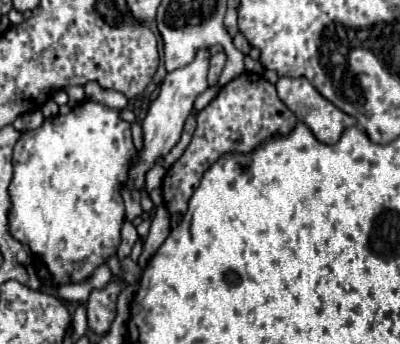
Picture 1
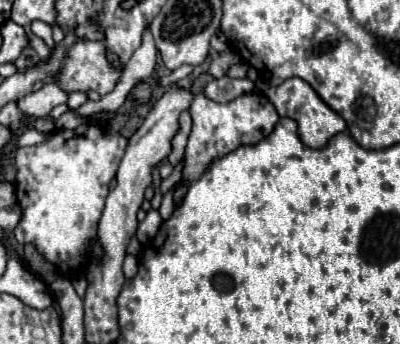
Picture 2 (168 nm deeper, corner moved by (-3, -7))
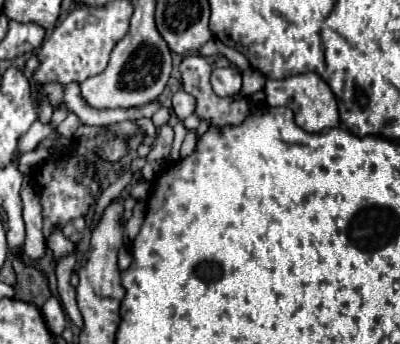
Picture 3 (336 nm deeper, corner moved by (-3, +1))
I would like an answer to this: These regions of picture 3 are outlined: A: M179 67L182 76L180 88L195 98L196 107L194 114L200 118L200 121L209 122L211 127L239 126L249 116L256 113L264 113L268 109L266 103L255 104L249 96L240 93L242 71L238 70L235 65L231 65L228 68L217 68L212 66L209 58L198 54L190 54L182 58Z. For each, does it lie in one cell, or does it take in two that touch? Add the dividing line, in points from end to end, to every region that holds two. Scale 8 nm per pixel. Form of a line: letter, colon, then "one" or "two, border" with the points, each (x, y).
A: two, border (211, 65), (209, 83), (212, 89), (221, 96), (239, 93)

